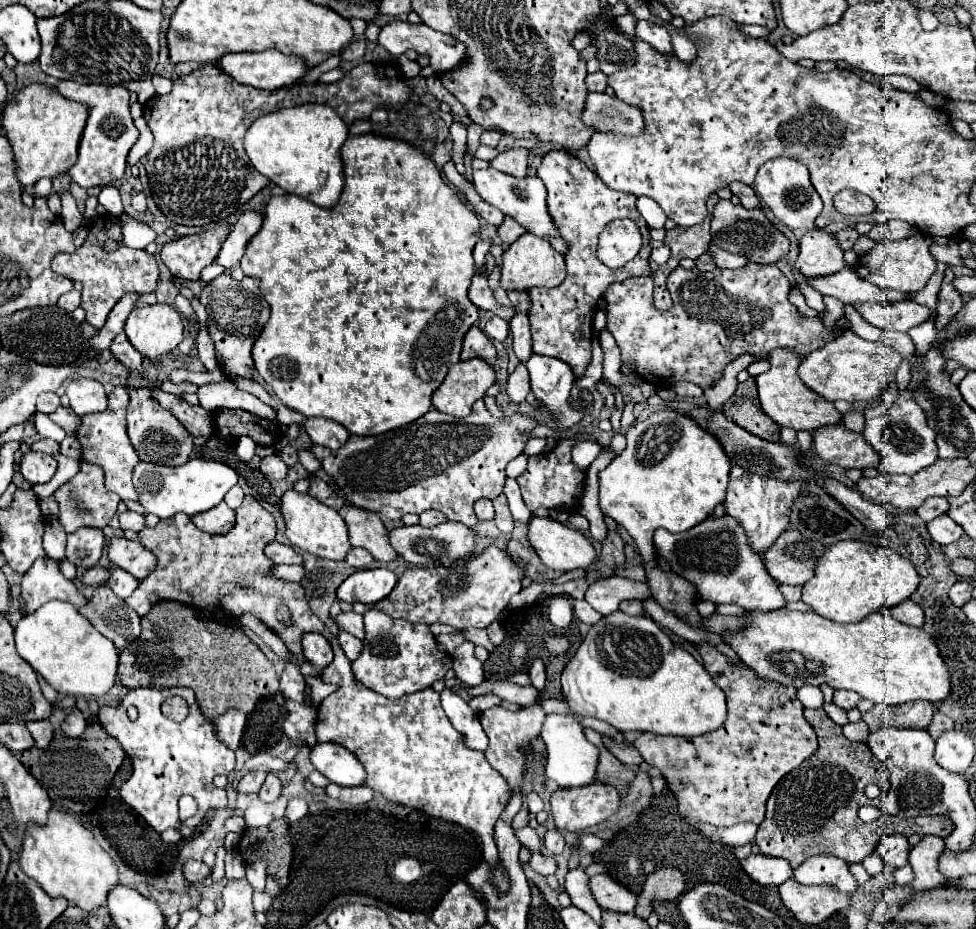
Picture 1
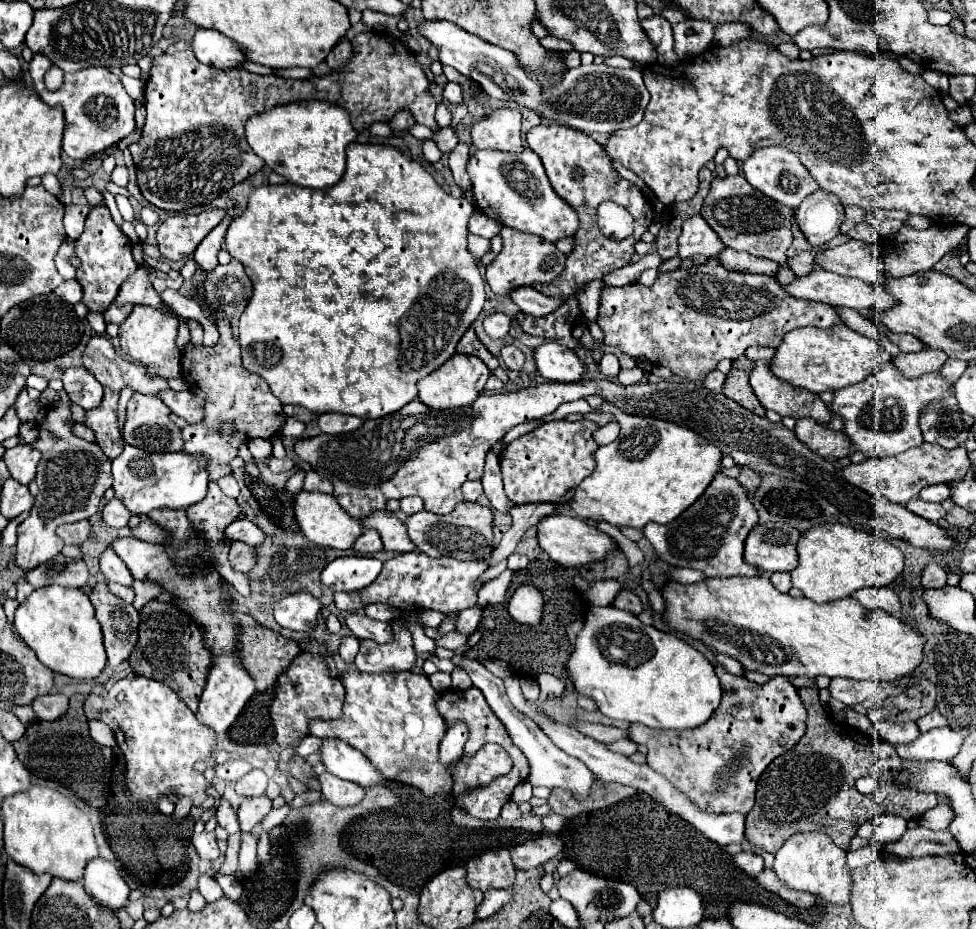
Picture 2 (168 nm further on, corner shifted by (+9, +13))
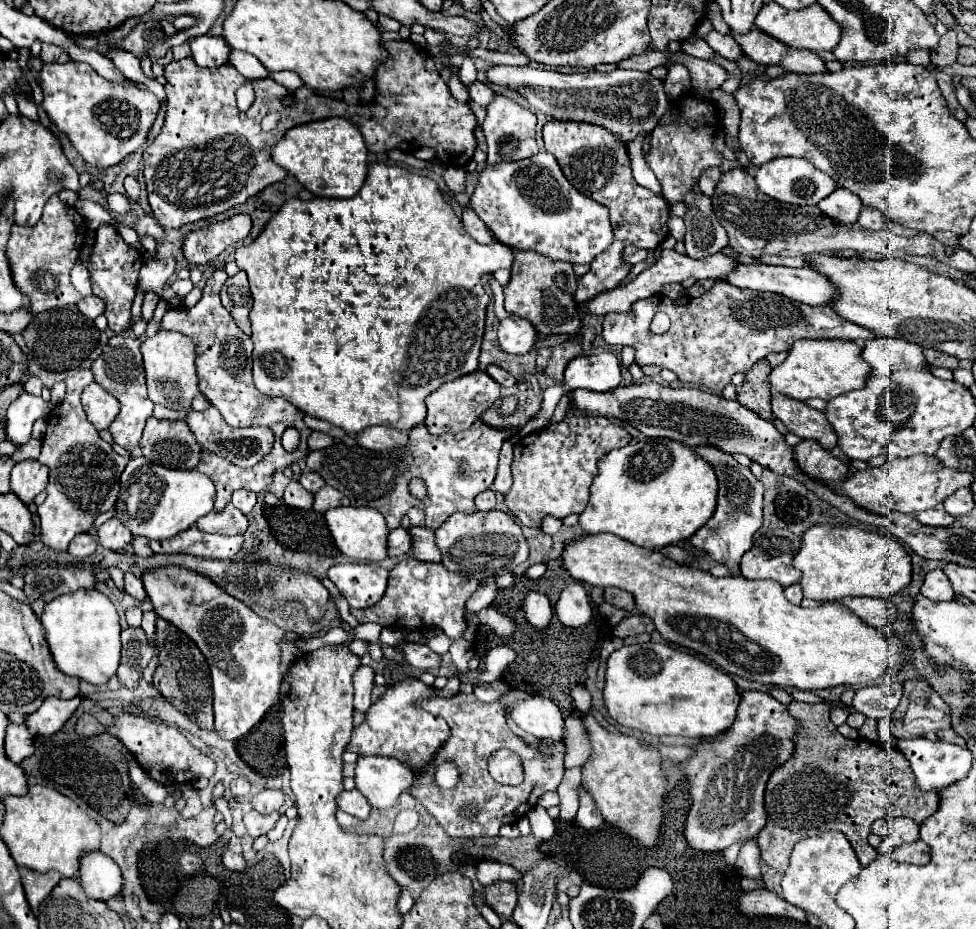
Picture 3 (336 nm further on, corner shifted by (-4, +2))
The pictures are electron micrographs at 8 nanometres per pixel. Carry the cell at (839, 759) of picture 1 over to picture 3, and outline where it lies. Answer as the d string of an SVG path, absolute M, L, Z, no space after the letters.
M790 703L788 713L800 721L800 731L794 735L790 759L776 767L768 779L764 793L768 823L756 839L764 863L772 869L784 871L788 867L790 853L800 839L832 829L848 837L862 867L866 867L878 857L878 851L868 843L874 819L904 815L922 823L938 811L938 793L916 791L912 769L900 751L866 739L842 737L828 717L828 705Z

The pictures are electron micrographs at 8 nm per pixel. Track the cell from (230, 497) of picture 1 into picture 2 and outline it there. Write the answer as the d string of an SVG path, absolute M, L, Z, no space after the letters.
M223 476L223 478L217 480L217 484L219 484L219 488L227 496L231 496L231 498L237 498L239 496L239 484L237 484L237 480L233 476Z

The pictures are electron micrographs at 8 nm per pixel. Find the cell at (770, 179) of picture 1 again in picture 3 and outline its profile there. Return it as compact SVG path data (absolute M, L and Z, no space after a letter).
M778 157L764 163L756 171L756 185L762 193L770 195L772 199L782 203L792 203L792 205L818 205L824 197L828 197L836 189L832 177L824 175L810 161L796 159L796 157Z

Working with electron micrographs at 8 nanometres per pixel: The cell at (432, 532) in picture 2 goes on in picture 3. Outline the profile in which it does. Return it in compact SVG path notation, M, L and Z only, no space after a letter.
M498 509L476 511L472 515L458 511L452 513L436 529L436 545L442 551L442 565L448 571L456 571L464 577L476 577L478 581L502 573L512 573L512 569L522 565L530 555L530 547L518 521L512 515Z

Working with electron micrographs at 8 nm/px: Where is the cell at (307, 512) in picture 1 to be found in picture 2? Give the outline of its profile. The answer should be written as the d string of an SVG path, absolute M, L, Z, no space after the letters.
M301 490L299 494L295 494L295 520L307 540L319 546L329 546L329 548L339 548L339 550L349 550L353 542L357 540L357 536L363 532L359 520L343 512L333 496L321 494L321 492Z

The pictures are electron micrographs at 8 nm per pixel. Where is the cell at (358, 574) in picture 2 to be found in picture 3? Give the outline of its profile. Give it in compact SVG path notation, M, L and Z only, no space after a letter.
M338 563L328 569L328 577L338 587L340 595L354 609L366 609L376 605L388 581L388 571L376 563L360 565L360 563Z

